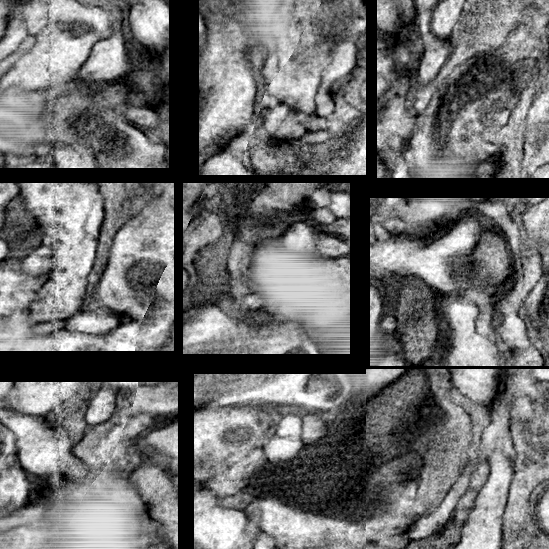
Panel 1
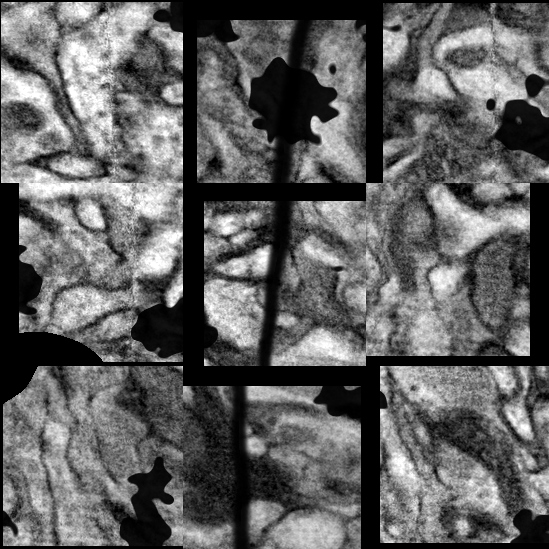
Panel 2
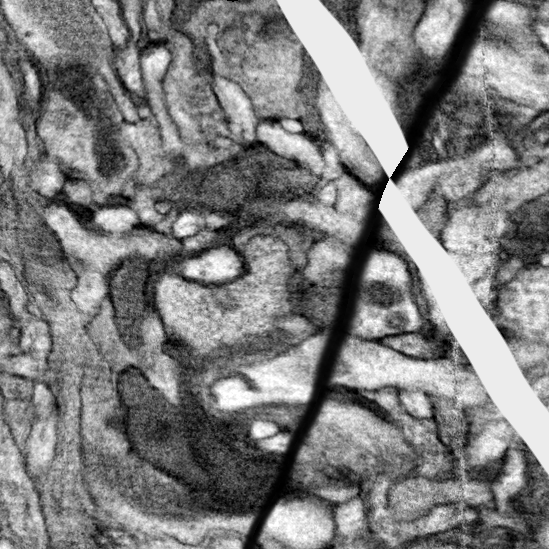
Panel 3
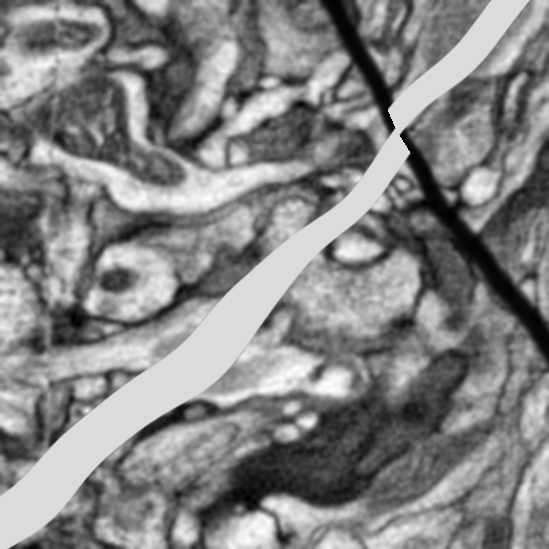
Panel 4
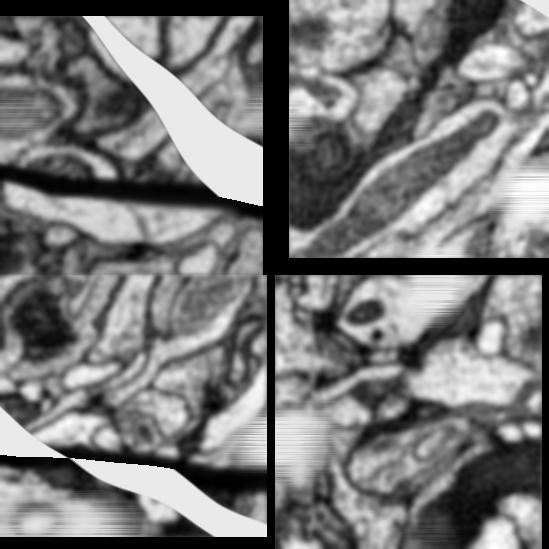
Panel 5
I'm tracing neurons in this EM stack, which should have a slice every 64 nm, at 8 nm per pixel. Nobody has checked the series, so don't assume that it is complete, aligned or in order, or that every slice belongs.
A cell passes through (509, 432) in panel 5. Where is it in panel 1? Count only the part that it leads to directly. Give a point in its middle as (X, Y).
(280, 450)

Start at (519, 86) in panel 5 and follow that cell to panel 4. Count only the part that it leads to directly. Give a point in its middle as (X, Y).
(533, 407)

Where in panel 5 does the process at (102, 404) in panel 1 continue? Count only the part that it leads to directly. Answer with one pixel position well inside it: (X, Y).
(348, 412)

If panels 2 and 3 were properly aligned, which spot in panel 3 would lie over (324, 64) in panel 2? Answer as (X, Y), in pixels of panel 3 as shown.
(371, 42)

